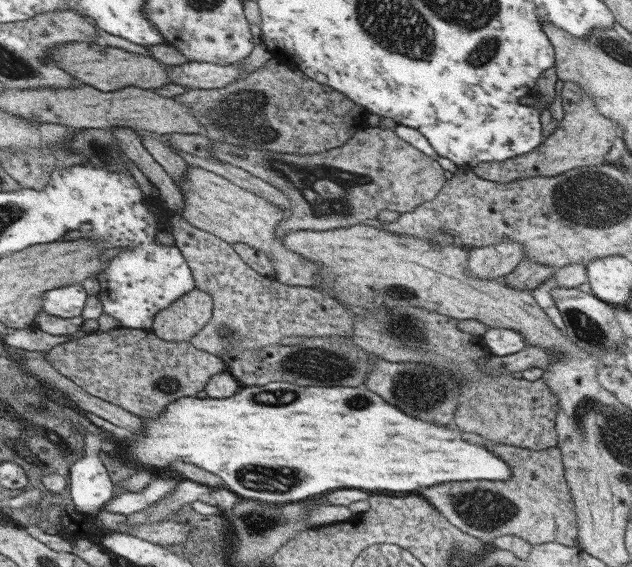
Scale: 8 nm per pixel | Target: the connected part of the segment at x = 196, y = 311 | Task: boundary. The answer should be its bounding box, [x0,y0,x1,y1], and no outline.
[153,289,213,343]

